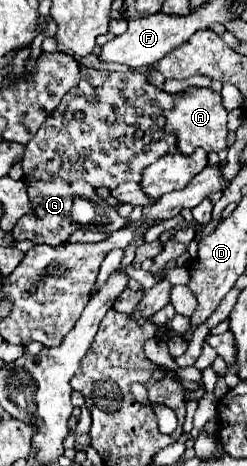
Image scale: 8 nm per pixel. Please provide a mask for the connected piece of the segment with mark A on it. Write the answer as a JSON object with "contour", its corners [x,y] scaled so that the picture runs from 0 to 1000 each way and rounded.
{"contour":[[[765,189],[765,197],[733,210],[709,215],[709,232],[692,240],[676,240],[676,270],[700,279],[700,288],[717,292],[717,322],[741,335],[765,335],[789,318],[822,318],[830,326],[895,326],[903,318],[919,318],[919,236],[895,223],[895,206],[862,193],[838,189]]]}

